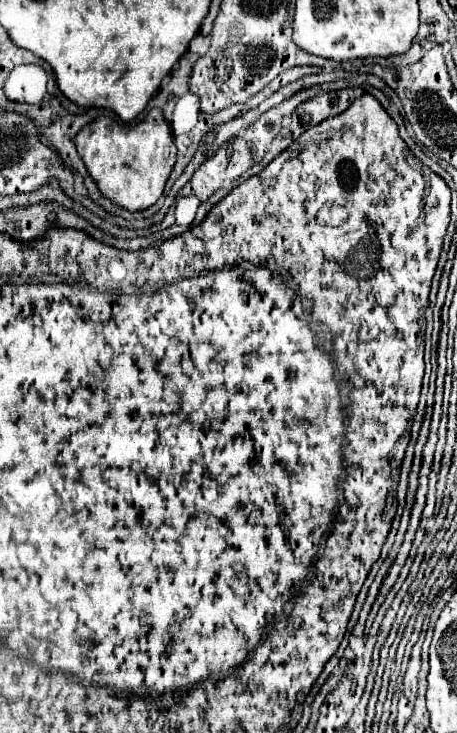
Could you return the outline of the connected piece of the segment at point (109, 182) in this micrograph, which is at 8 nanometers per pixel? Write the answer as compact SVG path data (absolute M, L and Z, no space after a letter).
M151 109L137 127L111 125L109 117L97 117L77 133L75 145L99 191L129 211L143 211L157 203L177 161L173 131L161 109Z

